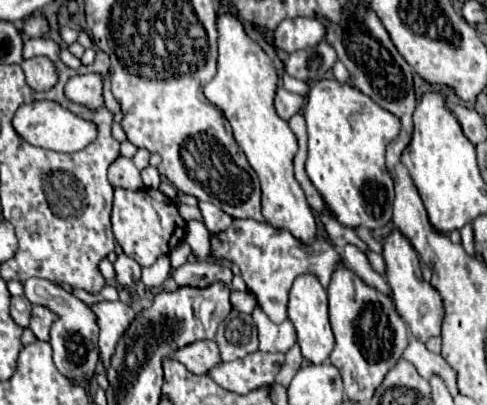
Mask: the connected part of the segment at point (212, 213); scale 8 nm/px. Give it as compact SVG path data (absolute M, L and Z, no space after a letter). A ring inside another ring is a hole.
M198 202L198 208L202 212L204 224L212 234L218 234L220 230L226 230L232 224L232 218L228 214L224 214L218 206L210 204L210 202Z

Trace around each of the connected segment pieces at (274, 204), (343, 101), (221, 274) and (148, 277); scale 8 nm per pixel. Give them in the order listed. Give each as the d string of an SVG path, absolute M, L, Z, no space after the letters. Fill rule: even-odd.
M218 16L218 72L206 84L206 98L222 110L232 126L238 146L244 150L250 166L258 174L262 186L262 216L276 230L288 230L304 244L316 240L316 218L306 202L300 184L294 178L292 158L298 152L296 136L286 120L274 110L274 94L278 74L268 54L246 36L238 16Z
M320 80L312 86L308 104L304 108L306 130L308 130L308 160L306 174L314 188L320 192L322 200L332 210L334 218L346 228L364 226L368 230L382 228L392 220L392 202L394 202L394 186L392 178L386 172L384 154L386 148L400 134L400 120L388 110L376 106L366 94L352 88L350 84L340 84L336 80Z
M186 262L174 272L178 286L208 286L212 282L232 282L232 270L212 262Z
M164 254L164 256L160 256L152 266L142 268L142 282L144 282L148 288L162 286L168 274L170 274L170 256Z

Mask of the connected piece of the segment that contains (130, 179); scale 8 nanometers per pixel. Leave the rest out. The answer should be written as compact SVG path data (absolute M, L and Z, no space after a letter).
M116 158L116 162L112 162L110 170L108 170L108 180L114 188L124 188L124 190L142 190L142 178L140 178L140 170L134 166L134 162L130 158Z

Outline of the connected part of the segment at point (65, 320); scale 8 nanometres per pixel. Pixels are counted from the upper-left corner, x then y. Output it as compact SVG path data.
M30 278L24 282L24 296L30 300L30 304L46 306L52 314L56 314L56 320L50 328L50 344L54 350L54 364L56 368L68 376L72 382L82 382L82 376L94 376L94 368L98 364L98 322L96 314L86 306L82 300L78 300L72 292L64 290L60 284L54 284L44 278Z

